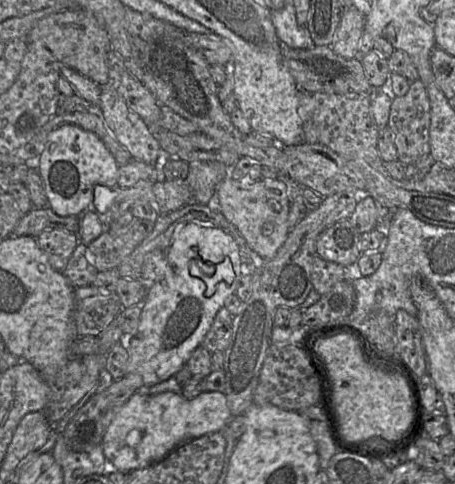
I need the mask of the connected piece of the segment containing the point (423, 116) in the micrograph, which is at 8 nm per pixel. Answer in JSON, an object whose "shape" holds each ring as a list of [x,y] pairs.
{"shape":[[[419,79],[410,83],[410,88],[405,95],[394,97],[392,100],[387,126],[393,134],[398,161],[404,165],[416,163],[420,157],[430,154],[430,110],[427,91]]]}

